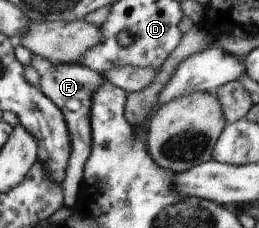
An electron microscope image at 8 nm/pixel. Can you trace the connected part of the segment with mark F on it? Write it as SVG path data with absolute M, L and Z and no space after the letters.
M32 55L29 66L39 76L38 89L57 106L68 124L68 134L70 137L71 151L68 159L68 166L65 170L65 177L59 186L63 195L63 206L72 208L77 201L78 193L83 188L83 166L88 158L91 145L91 132L89 123L89 108L92 95L99 89L105 81L102 74L95 73L89 68L78 63L72 64L50 64L42 57Z

